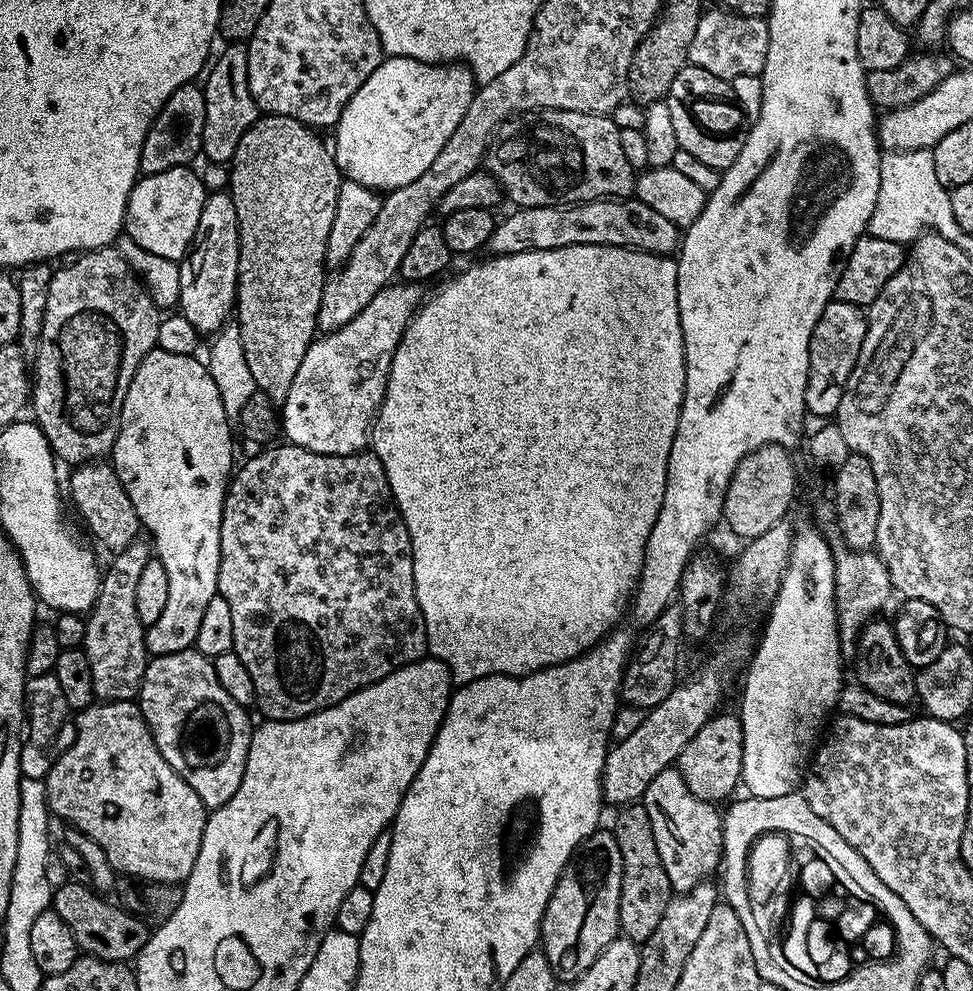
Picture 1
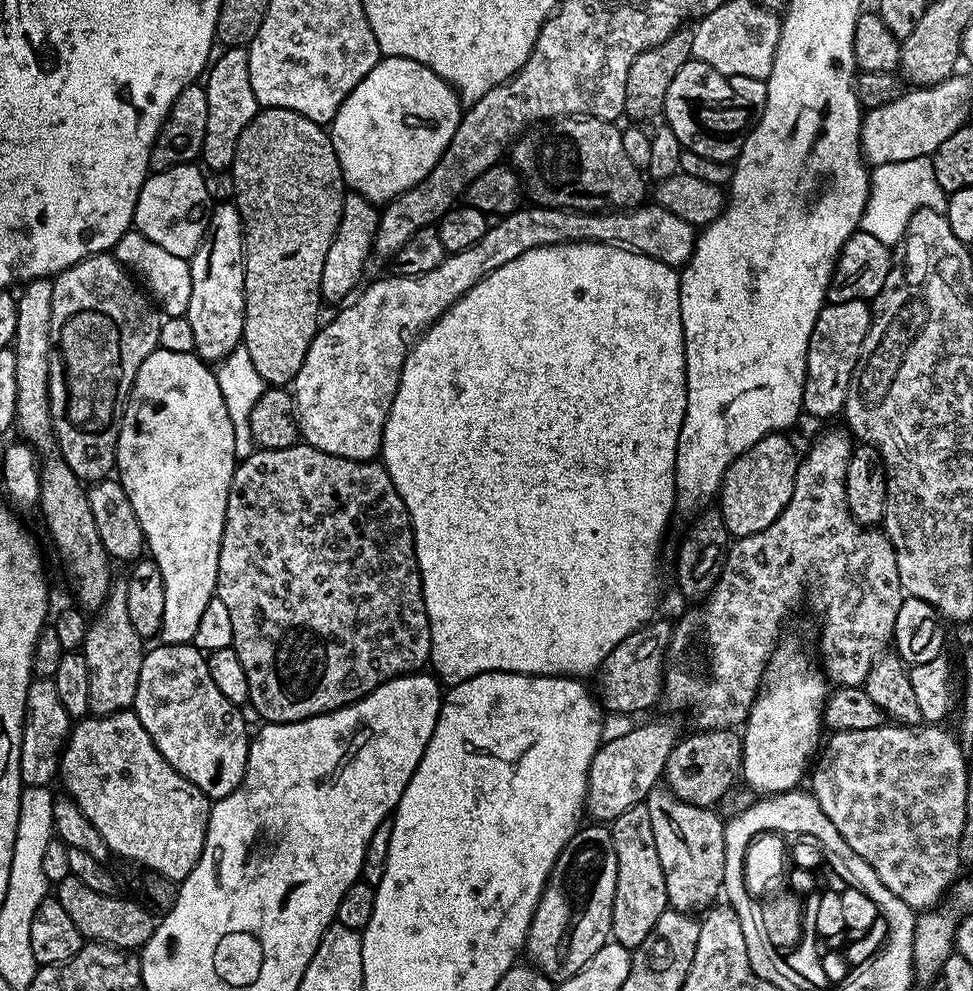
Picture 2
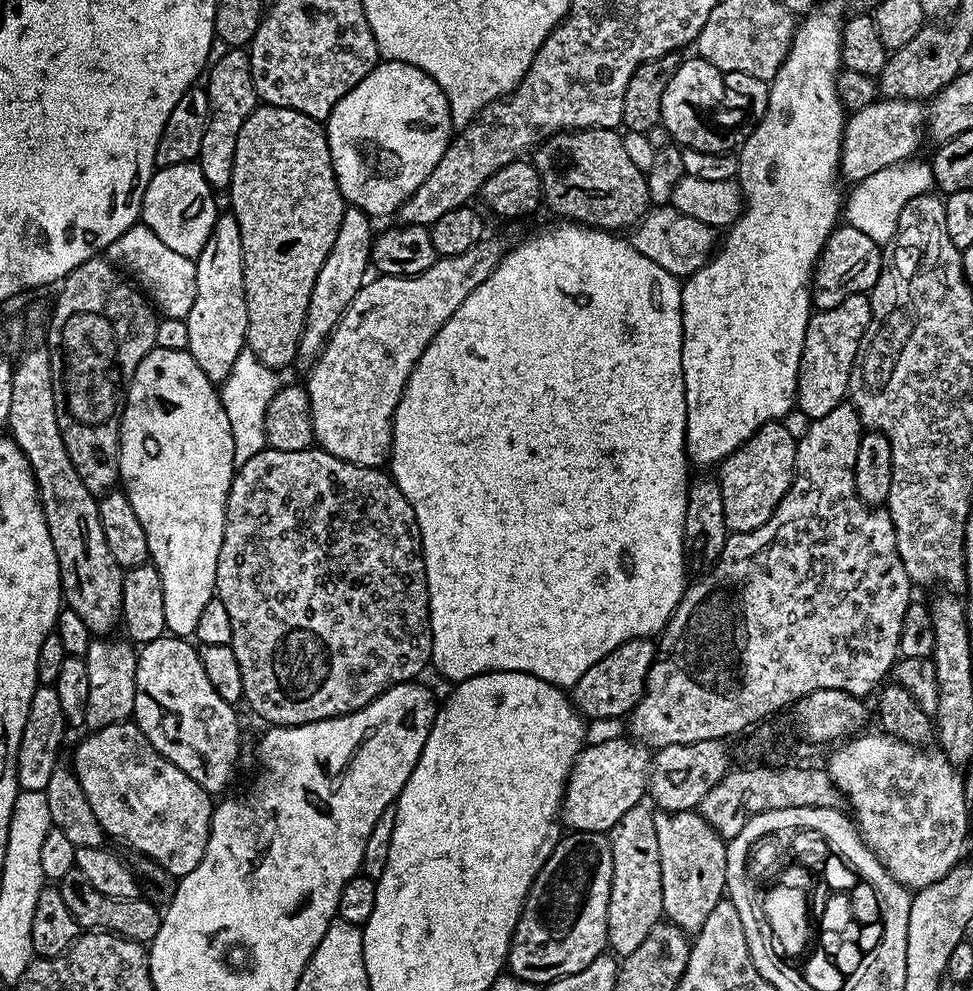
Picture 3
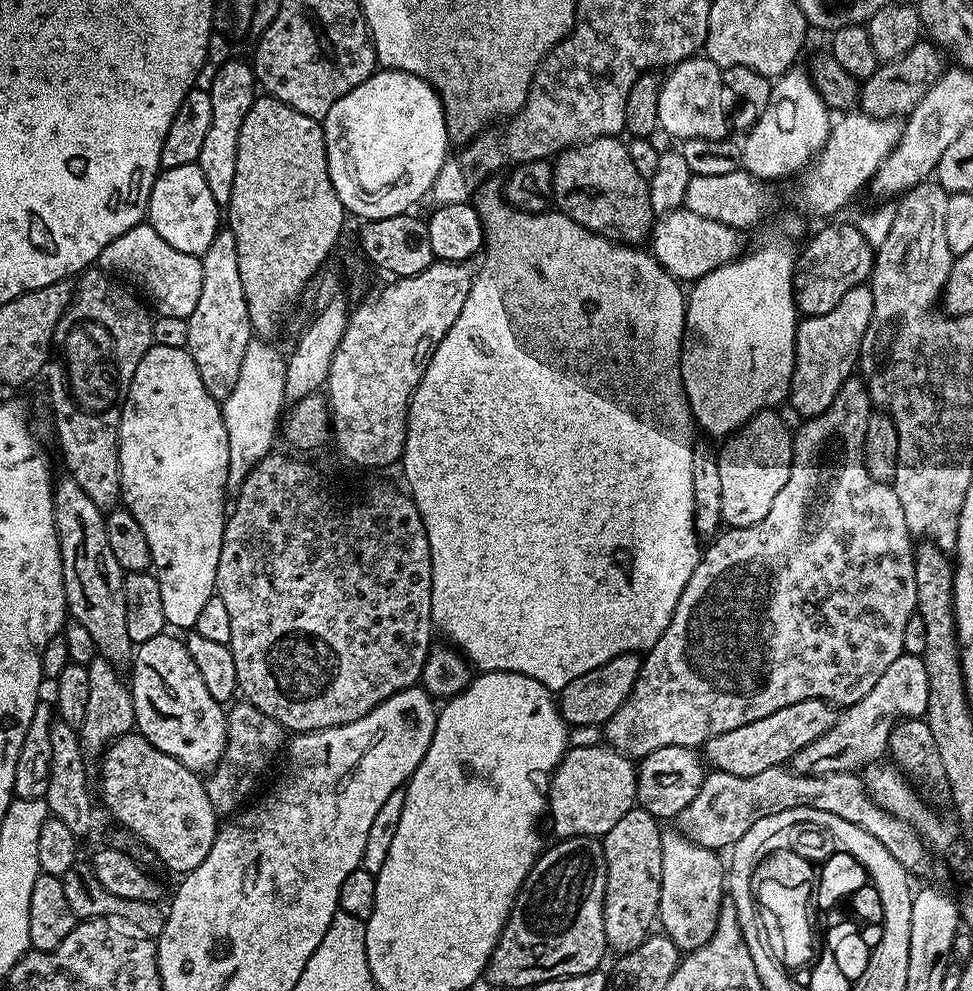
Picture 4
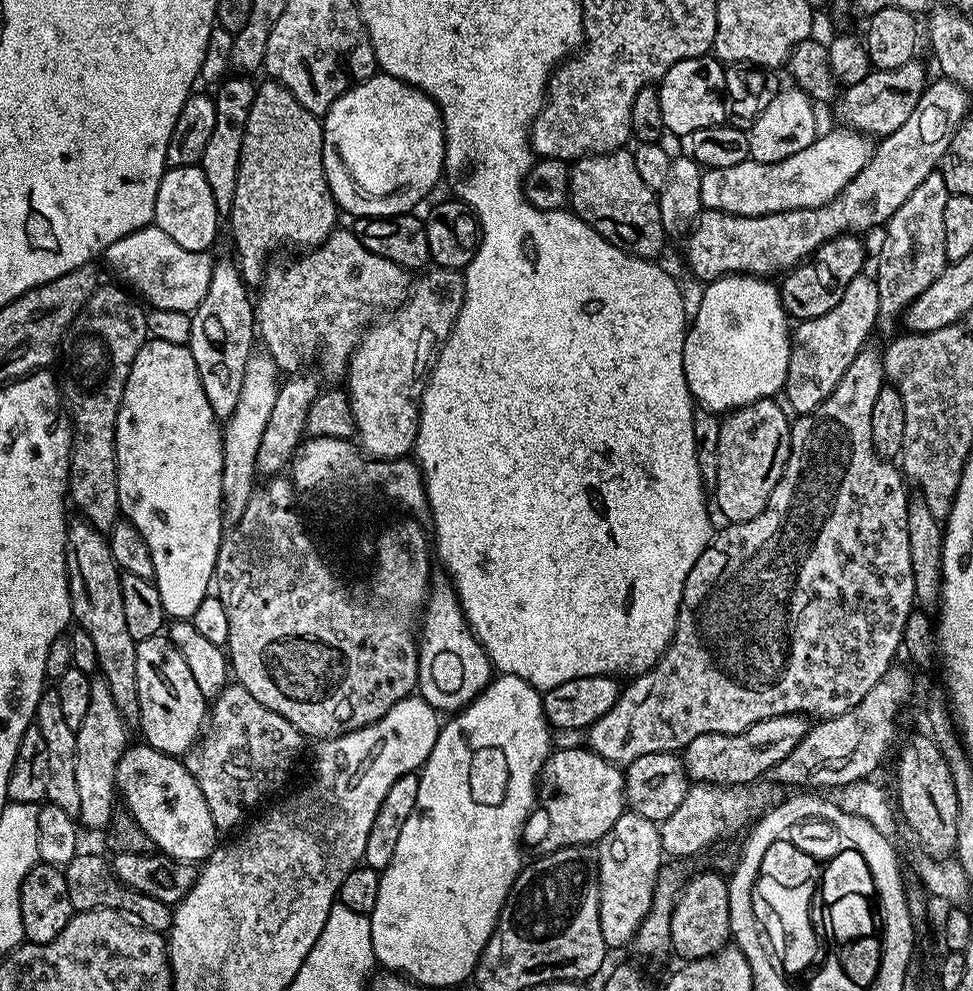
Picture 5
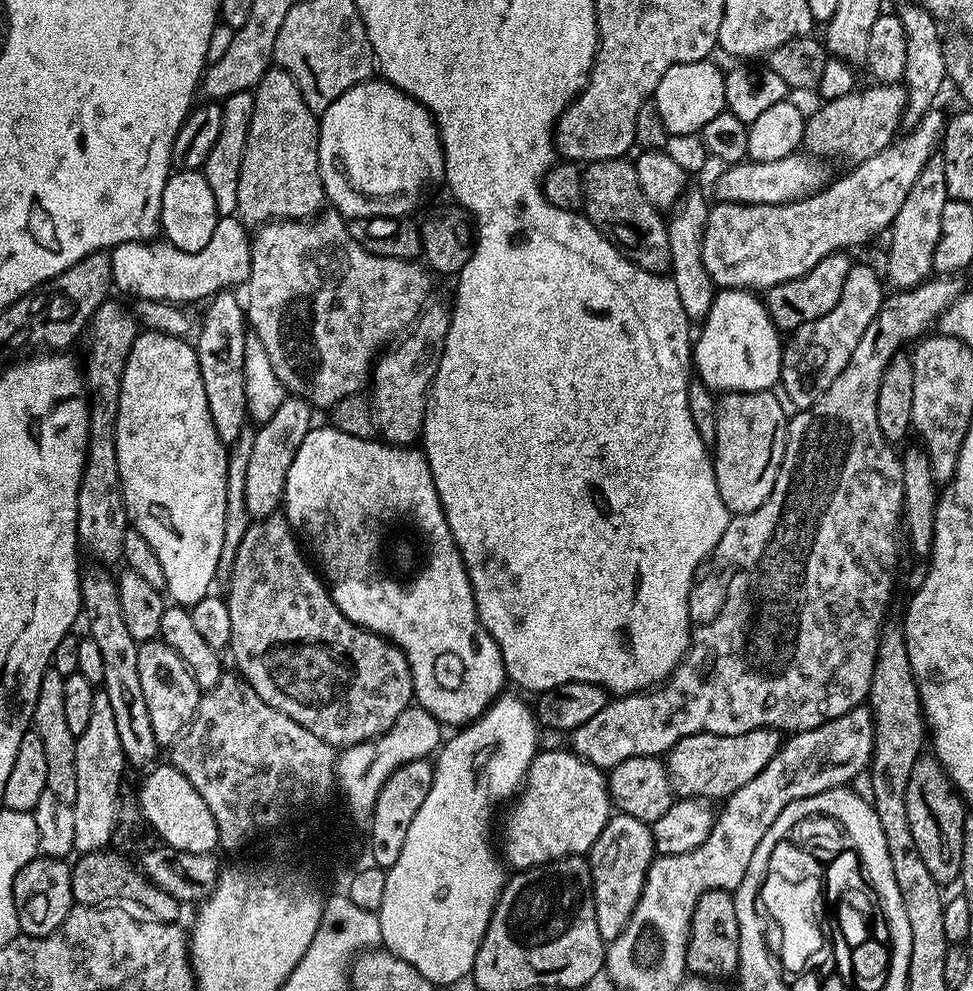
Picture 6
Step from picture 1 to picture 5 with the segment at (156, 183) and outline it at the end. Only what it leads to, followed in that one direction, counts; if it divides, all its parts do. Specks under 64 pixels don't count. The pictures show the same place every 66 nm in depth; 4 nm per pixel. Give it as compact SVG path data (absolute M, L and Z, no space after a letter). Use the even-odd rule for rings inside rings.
M194 164L181 168L168 168L158 186L158 198L154 206L155 227L170 234L170 238L174 238L174 242L178 242L182 250L208 252L211 244L216 240L216 219L218 219L218 213L214 206L214 194L210 194L210 185L206 182L206 174L203 170Z

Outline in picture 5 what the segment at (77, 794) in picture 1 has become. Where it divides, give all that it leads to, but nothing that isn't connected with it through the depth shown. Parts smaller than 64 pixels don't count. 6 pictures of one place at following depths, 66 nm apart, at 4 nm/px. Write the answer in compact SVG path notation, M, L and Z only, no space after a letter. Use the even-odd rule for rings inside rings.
M147 742L139 743L125 748L118 762L116 791L122 797L123 807L128 809L138 826L142 826L146 834L150 834L150 842L163 855L194 865L207 861L213 850L218 847L218 829L214 818L210 818L210 806L206 806L206 798L202 798L202 790L198 790L198 782L194 782L183 759L167 756L164 752L151 748Z

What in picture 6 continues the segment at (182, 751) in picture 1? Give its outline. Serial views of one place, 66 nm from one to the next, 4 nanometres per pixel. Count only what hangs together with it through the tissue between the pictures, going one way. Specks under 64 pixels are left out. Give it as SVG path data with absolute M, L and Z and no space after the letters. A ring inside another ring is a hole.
M159 638L146 640L140 644L138 678L142 678L142 690L146 694L146 707L150 709L150 722L154 725L154 738L157 745L171 745L191 724L192 717L196 715L196 707L202 695L200 687L194 682L190 670L186 670L186 662L182 662L182 658L178 658L178 654L174 654L174 650L170 650L170 646L166 646L164 641Z

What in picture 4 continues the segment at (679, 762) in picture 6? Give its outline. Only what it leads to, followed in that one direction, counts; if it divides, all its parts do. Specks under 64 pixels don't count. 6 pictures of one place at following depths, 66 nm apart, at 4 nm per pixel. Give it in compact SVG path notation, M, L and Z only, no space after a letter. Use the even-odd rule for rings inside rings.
M824 700L794 702L766 718L758 718L758 722L750 722L746 726L738 726L738 730L710 738L702 746L702 756L717 772L750 778L754 774L762 774L762 770L787 765L798 750L810 746L814 738L822 738L822 734L836 724L837 717L837 709Z

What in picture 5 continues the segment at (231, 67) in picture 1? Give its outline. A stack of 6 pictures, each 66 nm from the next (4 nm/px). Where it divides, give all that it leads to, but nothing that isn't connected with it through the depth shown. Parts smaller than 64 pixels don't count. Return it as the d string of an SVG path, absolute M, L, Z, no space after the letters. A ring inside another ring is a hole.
M232 74L214 88L214 131L206 141L206 150L202 150L198 167L206 174L210 194L214 194L214 206L220 214L231 213L234 206L234 186L238 186L242 138L246 130L246 118L250 118L250 106L254 106L254 94L257 90L257 85L248 80L251 79L247 75Z

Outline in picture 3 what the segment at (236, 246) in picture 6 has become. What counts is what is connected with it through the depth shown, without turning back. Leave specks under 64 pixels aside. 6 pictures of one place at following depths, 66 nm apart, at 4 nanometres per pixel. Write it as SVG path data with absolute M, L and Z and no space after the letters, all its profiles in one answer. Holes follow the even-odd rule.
M138 222L108 247L106 259L113 268L135 281L139 291L161 313L164 311L163 315L167 319L188 319L196 297L196 262L193 257L170 250L170 246L166 246L166 242L162 242L154 230L147 228L143 222Z

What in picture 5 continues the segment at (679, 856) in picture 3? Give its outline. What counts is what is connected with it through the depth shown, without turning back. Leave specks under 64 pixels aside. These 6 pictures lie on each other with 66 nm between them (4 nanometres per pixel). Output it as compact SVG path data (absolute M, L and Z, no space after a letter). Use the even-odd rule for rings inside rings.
M700 872L685 882L679 889L672 906L670 918L670 938L672 952L680 955L681 961L704 959L729 947L732 935L727 879L716 872Z

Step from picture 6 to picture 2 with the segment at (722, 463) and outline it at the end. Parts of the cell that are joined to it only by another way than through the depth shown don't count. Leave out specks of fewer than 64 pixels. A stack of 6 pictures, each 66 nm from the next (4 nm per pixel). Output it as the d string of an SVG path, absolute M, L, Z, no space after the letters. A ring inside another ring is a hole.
M771 432L770 435L762 437L750 450L746 450L738 456L735 462L729 466L724 475L724 482L718 493L718 507L724 516L724 525L728 527L733 537L749 536L758 534L758 530L766 530L782 514L782 510L790 502L794 494L794 482L796 481L796 465L798 463L798 452L787 440L787 435Z

